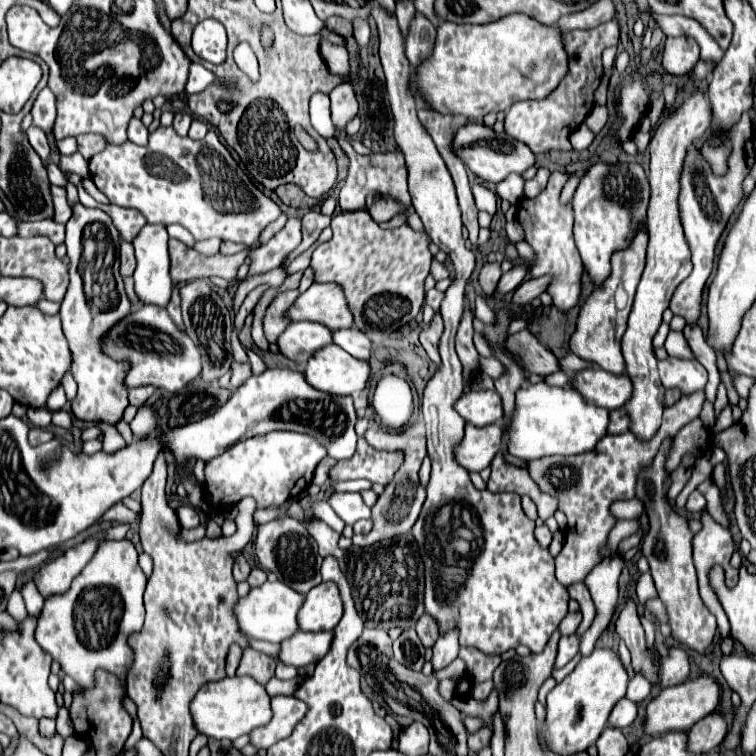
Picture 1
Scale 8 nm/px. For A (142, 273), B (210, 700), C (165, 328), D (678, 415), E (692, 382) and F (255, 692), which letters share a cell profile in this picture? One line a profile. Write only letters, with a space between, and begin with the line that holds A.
A
B F
C
D
E

